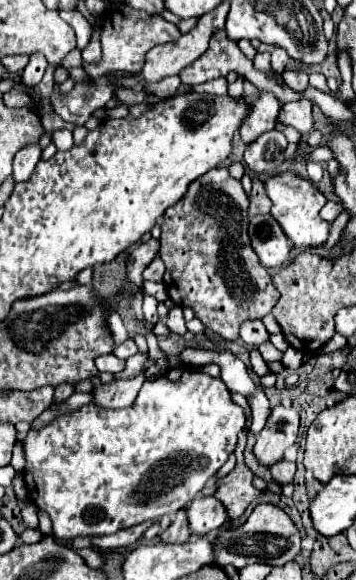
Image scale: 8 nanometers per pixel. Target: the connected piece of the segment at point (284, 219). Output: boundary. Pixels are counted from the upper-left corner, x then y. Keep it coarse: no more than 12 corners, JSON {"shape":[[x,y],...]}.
{"shape":[[294,171],[266,181],[272,217],[294,247],[328,241],[326,197]]}

